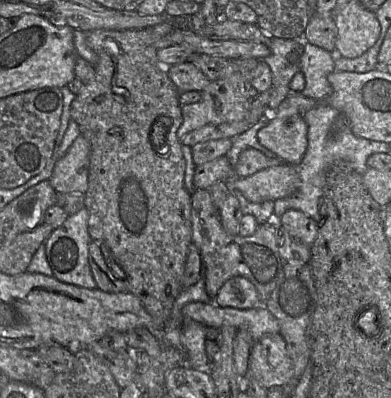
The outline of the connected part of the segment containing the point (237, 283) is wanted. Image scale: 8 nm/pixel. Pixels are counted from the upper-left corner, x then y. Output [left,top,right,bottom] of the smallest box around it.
[213,277,263,310]

